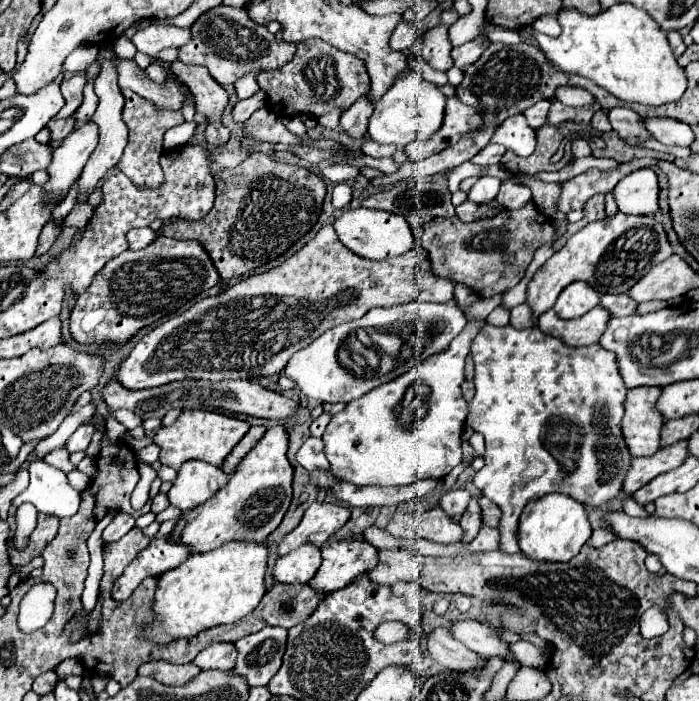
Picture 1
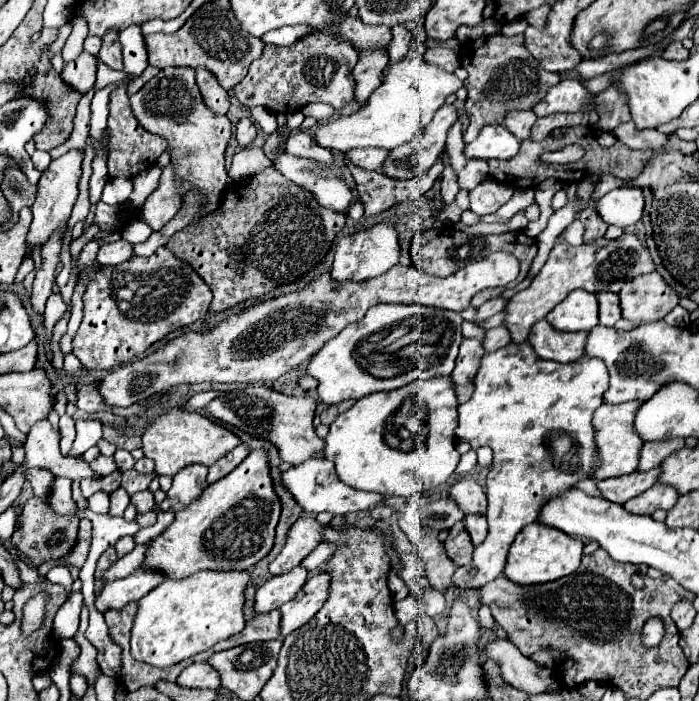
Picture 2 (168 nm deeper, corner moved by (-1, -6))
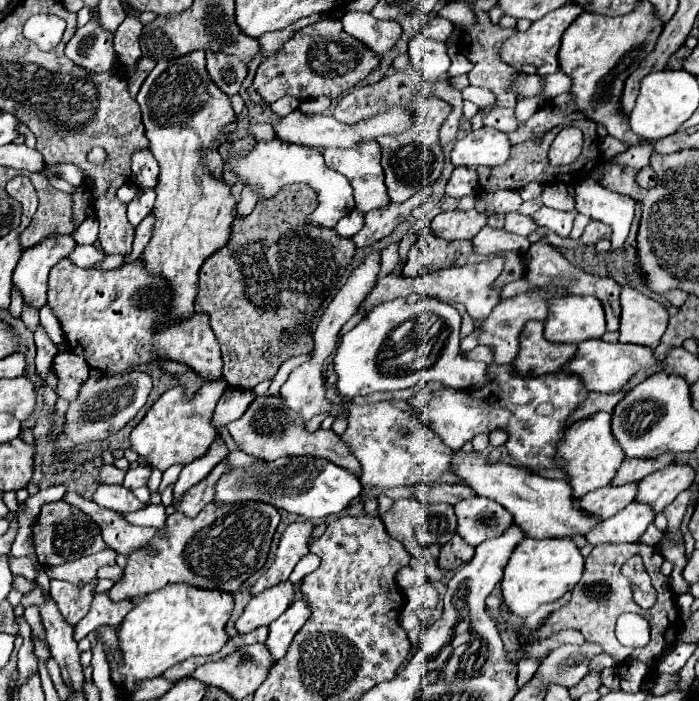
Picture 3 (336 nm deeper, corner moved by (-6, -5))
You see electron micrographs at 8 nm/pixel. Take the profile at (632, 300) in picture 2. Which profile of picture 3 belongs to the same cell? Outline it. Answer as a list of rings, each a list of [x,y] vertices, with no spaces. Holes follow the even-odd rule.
[[[630,283],[622,285],[620,303],[622,303],[620,341],[656,347],[670,319],[668,309],[662,303],[648,299]]]

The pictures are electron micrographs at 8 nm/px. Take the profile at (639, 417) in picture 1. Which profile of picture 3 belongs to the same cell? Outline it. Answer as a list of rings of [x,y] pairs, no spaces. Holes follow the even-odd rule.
[[[598,411],[570,425],[566,431],[566,437],[560,443],[560,459],[562,459],[562,467],[570,475],[574,497],[582,497],[588,491],[610,485],[618,467],[626,459],[626,453],[622,451],[620,443],[612,435],[612,413]]]

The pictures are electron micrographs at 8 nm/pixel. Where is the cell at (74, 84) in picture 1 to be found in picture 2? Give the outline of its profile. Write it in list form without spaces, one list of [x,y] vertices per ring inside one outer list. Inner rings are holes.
[[[81,52],[79,58],[65,62],[61,72],[63,80],[79,92],[87,92],[89,88],[93,88],[95,74],[97,74],[97,58],[87,52]]]

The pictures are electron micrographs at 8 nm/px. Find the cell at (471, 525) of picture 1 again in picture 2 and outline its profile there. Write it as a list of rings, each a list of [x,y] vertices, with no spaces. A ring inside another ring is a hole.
[[[457,522],[451,530],[449,536],[445,540],[445,552],[451,558],[451,562],[455,562],[457,566],[469,564],[471,556],[473,556],[473,542],[467,534],[467,530],[463,528],[463,522]]]

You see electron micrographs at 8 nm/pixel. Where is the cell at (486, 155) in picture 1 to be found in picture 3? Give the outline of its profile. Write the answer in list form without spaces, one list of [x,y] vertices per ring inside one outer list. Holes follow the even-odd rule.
[[[456,167],[448,185],[446,185],[446,195],[460,199],[460,197],[466,197],[466,195],[476,195],[478,191],[480,191],[480,187],[478,187],[476,169]]]

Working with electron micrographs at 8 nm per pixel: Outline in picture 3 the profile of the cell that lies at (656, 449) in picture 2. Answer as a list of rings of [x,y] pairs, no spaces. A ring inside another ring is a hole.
[[[666,453],[666,455],[658,455],[652,459],[626,459],[626,463],[622,463],[622,469],[618,469],[618,475],[614,477],[612,485],[626,485],[630,481],[642,481],[646,475],[670,465],[674,461],[674,453]]]

